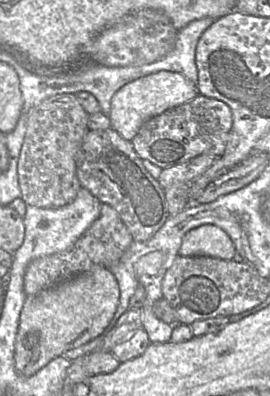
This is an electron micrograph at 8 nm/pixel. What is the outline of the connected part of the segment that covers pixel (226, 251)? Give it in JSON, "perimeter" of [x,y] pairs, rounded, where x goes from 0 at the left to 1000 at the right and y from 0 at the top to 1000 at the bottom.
{"perimeter":[[[759,566],[685,591],[663,639],[670,646],[859,657],[874,629],[826,578],[800,568]]]}

